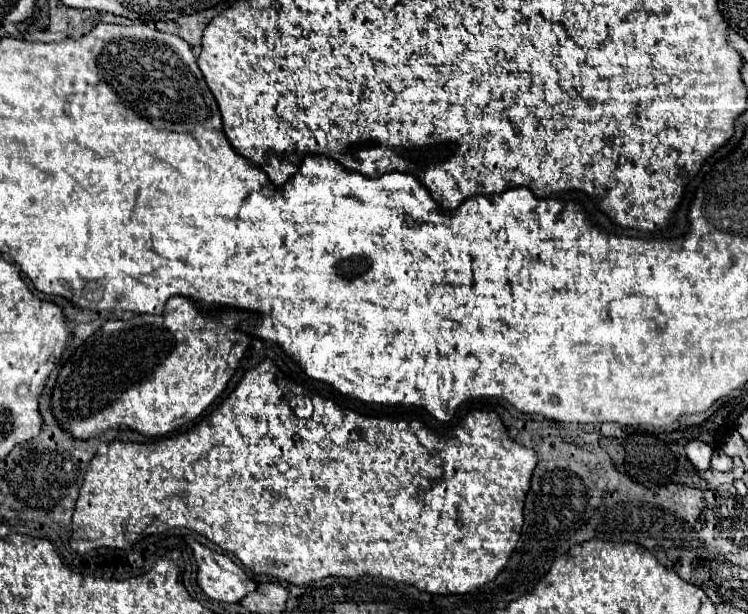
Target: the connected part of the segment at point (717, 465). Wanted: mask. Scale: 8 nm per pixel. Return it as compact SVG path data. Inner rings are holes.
M714 452L712 454L712 470L720 470L726 472L732 468L732 458L726 456L724 452Z

